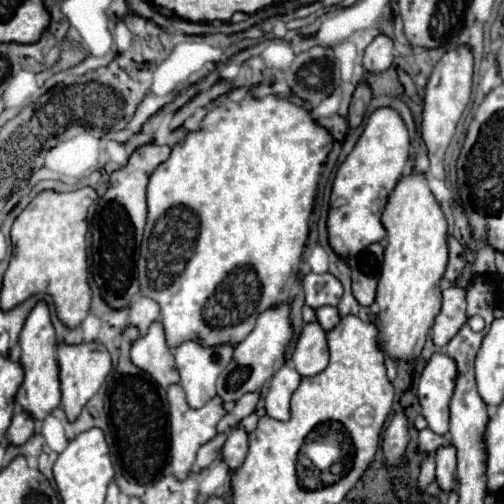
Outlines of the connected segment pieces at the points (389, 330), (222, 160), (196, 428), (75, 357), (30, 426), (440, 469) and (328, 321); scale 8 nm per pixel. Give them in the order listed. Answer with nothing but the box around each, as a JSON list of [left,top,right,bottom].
[[376,174,448,362],[138,94,332,348],[166,384,226,480],[56,342,112,422],[6,410,34,446],[436,446,458,492],[316,306,340,332]]

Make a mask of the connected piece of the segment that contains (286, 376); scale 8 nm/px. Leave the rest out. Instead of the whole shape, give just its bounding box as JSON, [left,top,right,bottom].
[266,364,300,420]

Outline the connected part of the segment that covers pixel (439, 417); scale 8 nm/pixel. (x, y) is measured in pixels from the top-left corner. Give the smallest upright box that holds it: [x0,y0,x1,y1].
[418,352,456,434]

